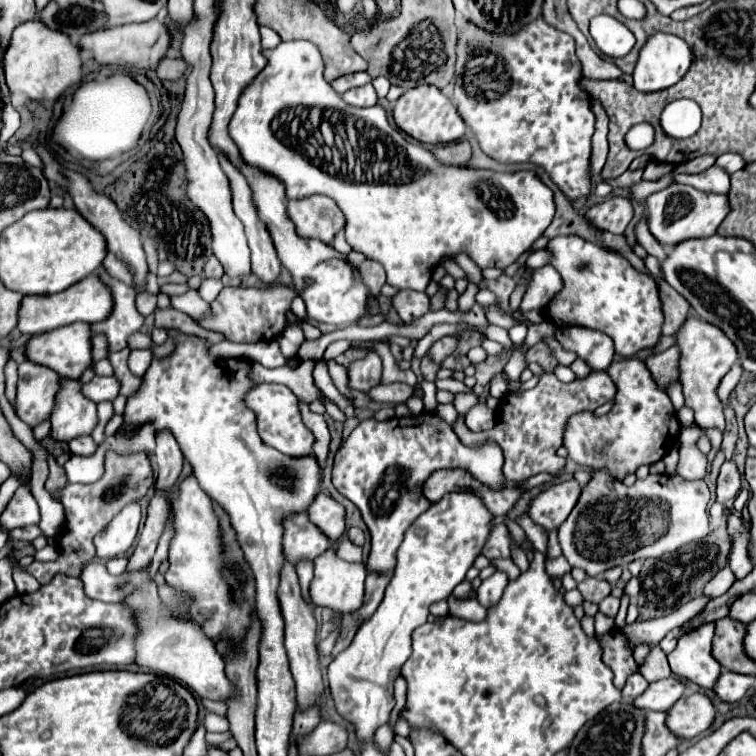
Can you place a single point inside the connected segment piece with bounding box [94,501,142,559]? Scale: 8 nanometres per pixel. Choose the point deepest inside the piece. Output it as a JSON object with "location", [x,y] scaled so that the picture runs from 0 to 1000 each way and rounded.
{"location":[155,712]}

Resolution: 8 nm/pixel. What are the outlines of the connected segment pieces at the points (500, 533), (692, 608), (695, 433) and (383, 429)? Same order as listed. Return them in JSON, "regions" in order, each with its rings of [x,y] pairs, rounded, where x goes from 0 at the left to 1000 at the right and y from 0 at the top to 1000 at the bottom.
{"regions":[[[[661,692],[661,694],[653,697],[653,702],[651,702],[638,734],[643,734],[646,739],[656,739],[656,737],[672,739],[675,737],[675,718],[677,718],[675,702],[672,702],[669,692]]],[[[926,787],[910,798],[905,798],[902,803],[897,803],[894,808],[889,808],[886,813],[878,816],[868,816],[868,819],[857,819],[857,821],[841,821],[836,827],[825,827],[823,832],[817,832],[825,843],[828,843],[828,853],[833,858],[844,856],[844,853],[857,853],[865,856],[873,851],[873,845],[881,843],[884,835],[902,829],[905,824],[910,824],[915,816],[923,813],[923,808],[929,808],[934,803],[939,792],[934,787]]],[[[913,562],[899,570],[899,610],[894,615],[894,626],[905,634],[931,634],[934,631],[934,602],[929,602],[921,591],[921,583],[929,573],[921,562]]],[[[558,544],[542,552],[519,552],[513,557],[481,554],[463,578],[450,589],[442,604],[439,639],[479,679],[492,708],[487,755],[516,755],[524,747],[524,729],[534,702],[569,671],[558,655],[558,642],[571,623],[608,618],[622,623],[632,636],[664,647],[664,594],[653,583],[632,591],[616,591],[598,565],[577,546]]]]}

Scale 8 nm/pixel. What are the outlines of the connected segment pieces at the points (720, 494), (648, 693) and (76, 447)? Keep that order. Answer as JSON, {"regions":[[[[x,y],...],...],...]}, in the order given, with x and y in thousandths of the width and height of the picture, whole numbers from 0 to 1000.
{"regions":[[[[958,610],[952,628],[950,628],[950,647],[947,647],[947,657],[950,665],[960,665],[966,660],[971,660],[979,649],[979,626],[971,610]]],[[[884,896],[884,898],[873,898],[868,903],[860,903],[857,911],[844,919],[836,933],[852,940],[881,940],[881,935],[886,935],[886,930],[894,930],[897,922],[902,922],[902,917],[907,914],[907,909],[894,898],[894,896]]],[[[108,577],[90,585],[93,598],[99,602],[122,602],[130,593],[122,578]]]]}

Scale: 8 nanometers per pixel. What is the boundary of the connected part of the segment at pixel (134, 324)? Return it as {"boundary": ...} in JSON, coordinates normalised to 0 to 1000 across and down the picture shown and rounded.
{"boundary":[[[132,351],[130,366],[143,380],[148,390],[148,414],[132,427],[119,427],[122,443],[140,443],[143,451],[143,470],[167,459],[167,448],[172,440],[183,438],[190,427],[190,419],[180,411],[177,403],[177,382],[159,369],[143,364],[143,358]]]}

